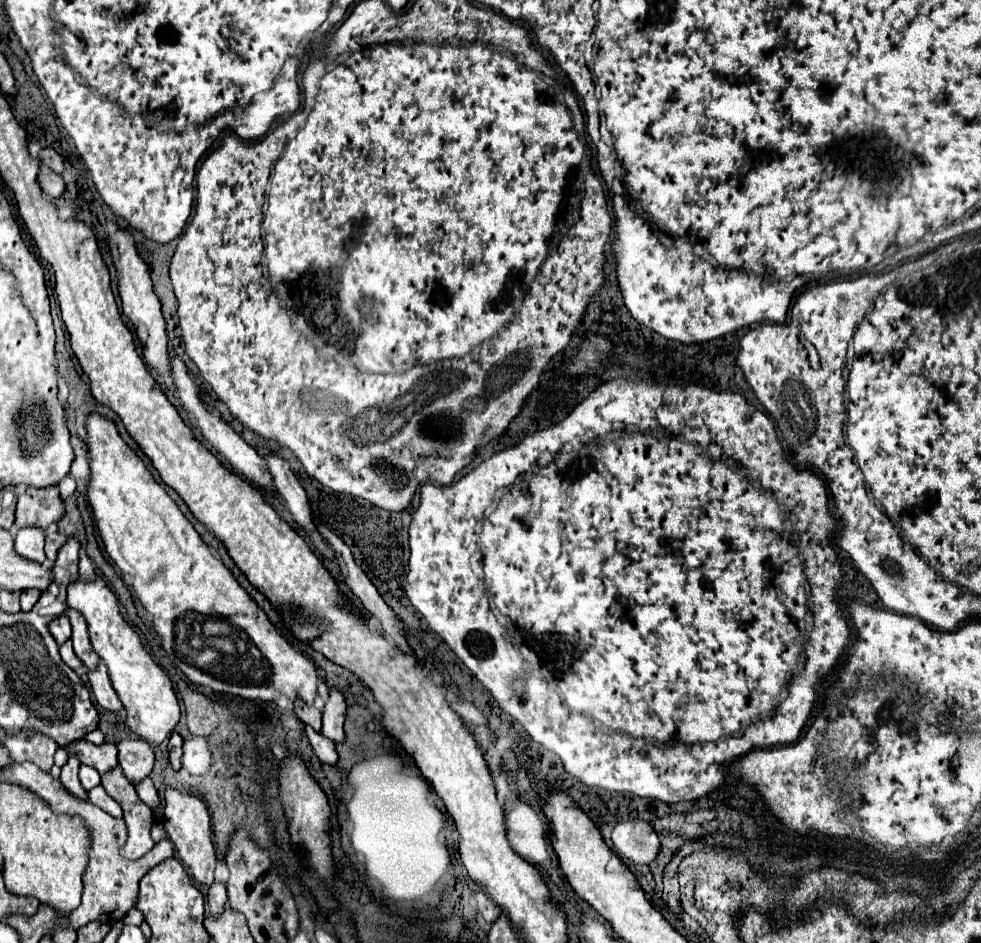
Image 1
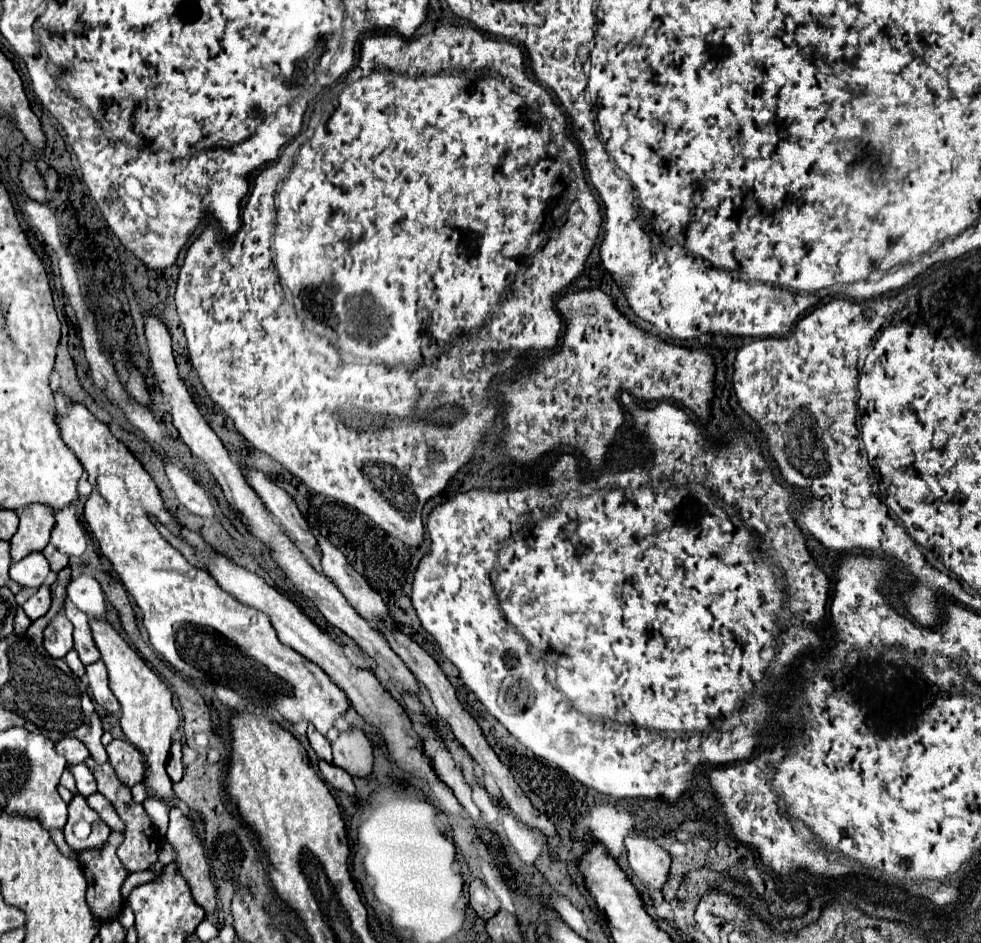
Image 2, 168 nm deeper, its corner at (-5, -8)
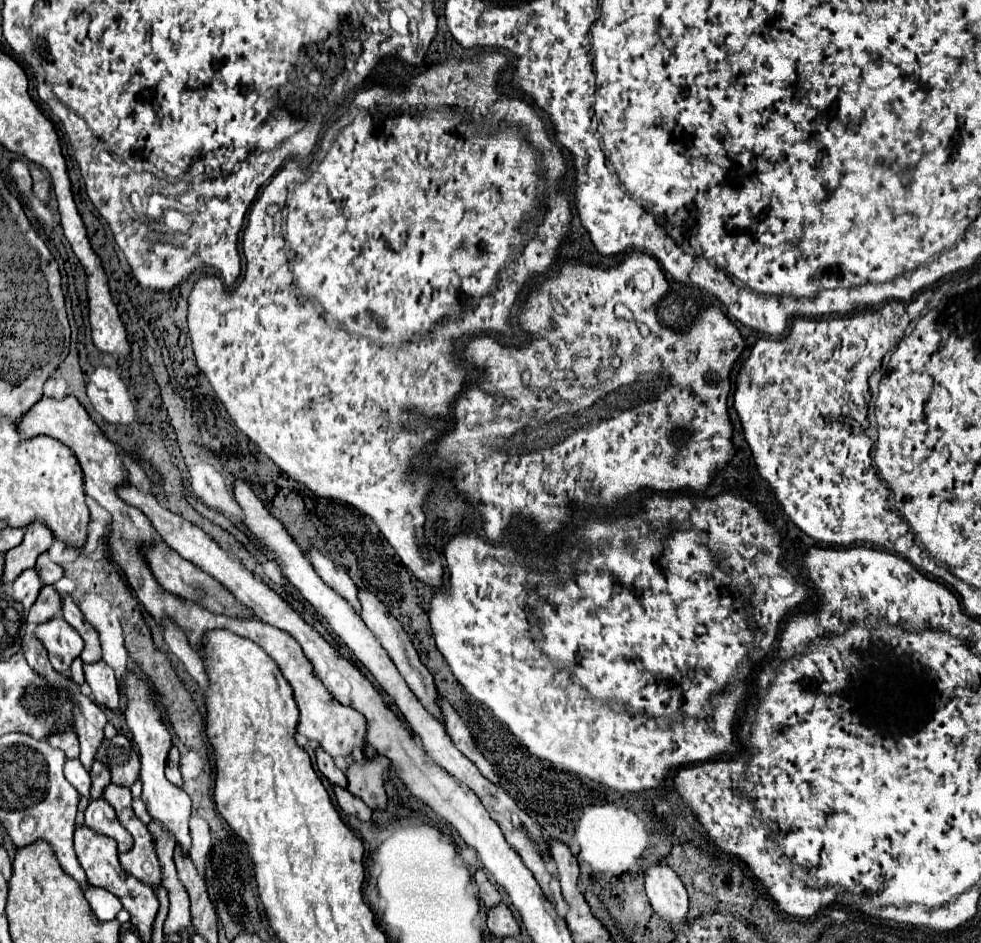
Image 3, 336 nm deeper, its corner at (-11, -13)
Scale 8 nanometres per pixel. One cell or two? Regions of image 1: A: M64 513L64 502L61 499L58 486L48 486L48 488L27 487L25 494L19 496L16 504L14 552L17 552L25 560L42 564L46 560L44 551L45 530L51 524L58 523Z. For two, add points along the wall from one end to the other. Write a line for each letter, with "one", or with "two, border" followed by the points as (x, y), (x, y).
A: two, border (15, 530), (27, 526), (35, 526), (40, 527), (44, 531)

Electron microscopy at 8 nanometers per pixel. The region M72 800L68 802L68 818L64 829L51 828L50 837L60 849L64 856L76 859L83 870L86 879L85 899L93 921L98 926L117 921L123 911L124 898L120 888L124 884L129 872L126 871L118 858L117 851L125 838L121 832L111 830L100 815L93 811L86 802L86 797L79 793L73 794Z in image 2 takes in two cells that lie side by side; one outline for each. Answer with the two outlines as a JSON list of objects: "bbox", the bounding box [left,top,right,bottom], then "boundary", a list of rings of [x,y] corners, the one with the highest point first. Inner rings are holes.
[{"bbox":[63,795,110,851],"boundary":[[[73,795],[67,804],[68,818],[63,829],[66,842],[77,851],[104,846],[110,827],[93,811],[85,796]]]},{"bbox":[49,828,129,926],"boundary":[[[51,828],[49,831],[50,837],[52,837],[52,840],[54,840],[60,852],[62,852],[64,856],[76,859],[77,863],[80,863],[87,884],[85,899],[86,903],[88,903],[89,911],[93,916],[93,921],[97,923],[98,926],[117,921],[118,916],[120,916],[123,911],[122,904],[124,904],[125,901],[122,897],[122,892],[120,892],[120,888],[122,888],[124,881],[127,876],[129,876],[129,872],[126,871],[117,855],[118,847],[122,844],[125,835],[121,832],[111,830],[108,839],[105,840],[104,846],[98,849],[90,848],[89,850],[77,851],[73,850],[66,842],[63,829]]]}]

